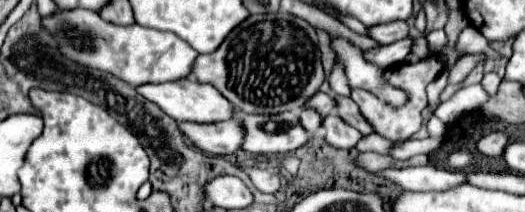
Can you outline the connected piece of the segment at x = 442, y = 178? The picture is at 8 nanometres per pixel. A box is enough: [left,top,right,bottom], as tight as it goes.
[378,165,470,191]

